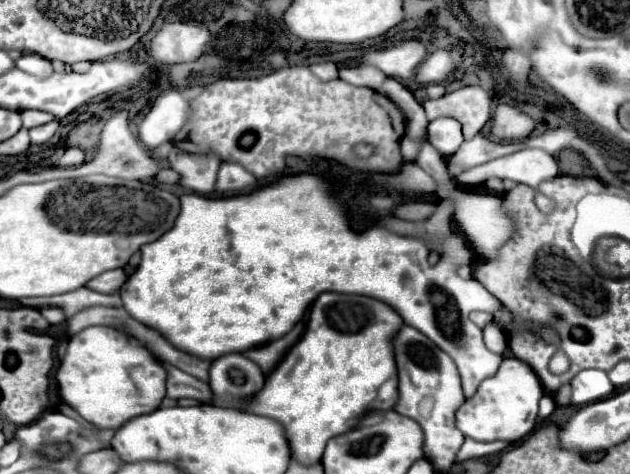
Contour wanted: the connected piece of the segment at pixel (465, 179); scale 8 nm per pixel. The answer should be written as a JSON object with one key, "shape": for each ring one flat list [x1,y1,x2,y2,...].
{"shape":[[519,150,515,154,491,160,483,166,471,168,461,172,455,180,461,186,477,186,485,180,497,176,497,178,509,178,519,184,527,186,539,186,545,180,551,180,559,176,557,160,547,154,545,150]]}

